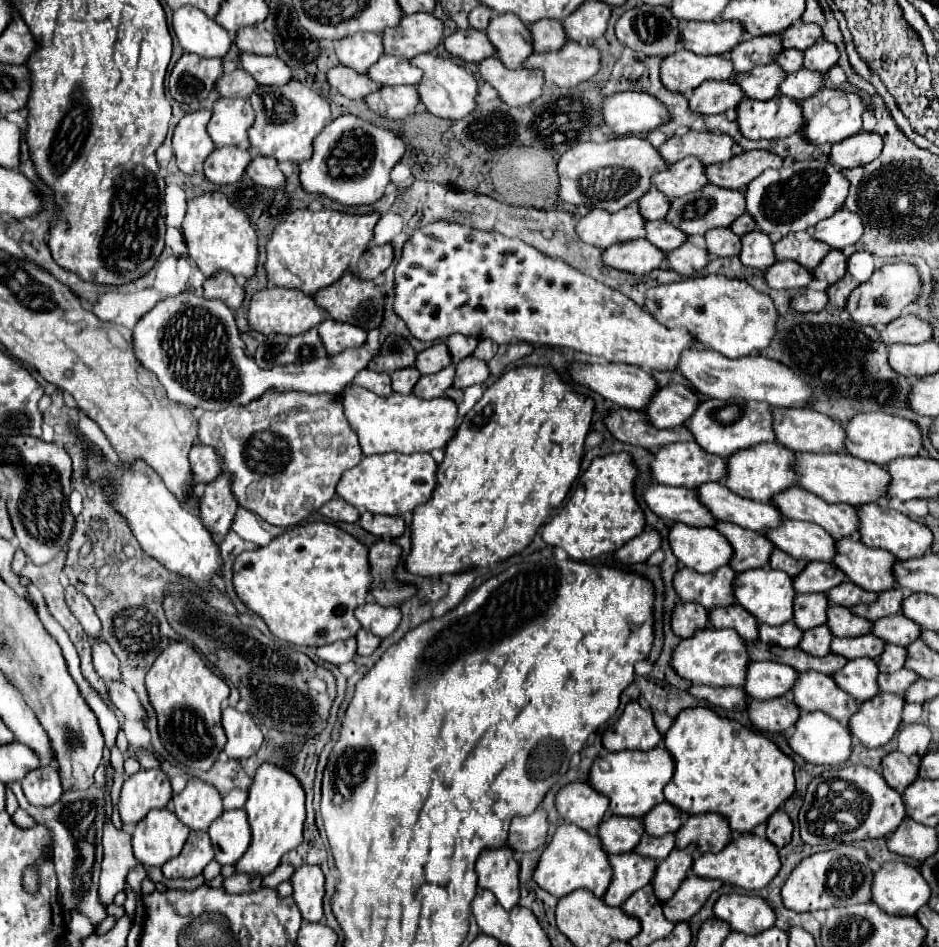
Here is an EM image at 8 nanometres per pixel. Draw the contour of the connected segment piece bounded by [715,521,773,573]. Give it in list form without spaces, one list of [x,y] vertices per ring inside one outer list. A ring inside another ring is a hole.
[[[717,523],[715,529],[729,541],[733,547],[733,557],[729,561],[729,567],[737,573],[757,567],[769,565],[769,555],[773,551],[773,543],[769,543],[763,533],[749,531],[743,527],[737,527],[733,523]]]

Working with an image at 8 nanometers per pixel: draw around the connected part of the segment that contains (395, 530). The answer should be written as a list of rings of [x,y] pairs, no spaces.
[[[369,511],[361,513],[359,525],[379,537],[401,537],[405,531],[405,521],[401,517],[389,517],[389,515],[373,515]]]

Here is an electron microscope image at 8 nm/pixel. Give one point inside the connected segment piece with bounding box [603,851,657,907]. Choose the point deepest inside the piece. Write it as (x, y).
(631, 871)

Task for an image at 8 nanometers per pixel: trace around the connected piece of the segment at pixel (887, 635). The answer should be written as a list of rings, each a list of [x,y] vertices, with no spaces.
[[[901,613],[877,619],[873,623],[875,637],[883,639],[885,643],[893,643],[893,645],[901,645],[901,647],[907,647],[909,643],[913,643],[913,639],[919,639],[919,633],[921,633],[921,629],[917,627],[917,623],[905,619]]]

